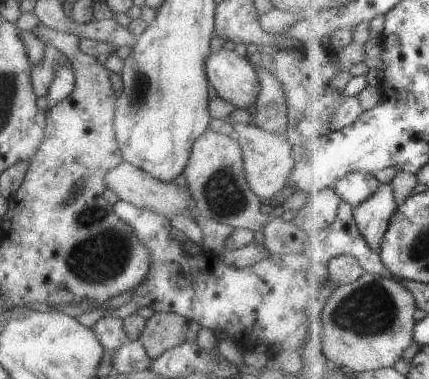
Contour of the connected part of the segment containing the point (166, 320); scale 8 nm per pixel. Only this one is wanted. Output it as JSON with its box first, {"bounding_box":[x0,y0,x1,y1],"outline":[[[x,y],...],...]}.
{"bounding_box":[138,313,187,359],"outline":[[[154,313],[146,320],[138,342],[147,352],[147,357],[155,359],[163,352],[184,343],[187,326],[186,320],[177,314]]]}

